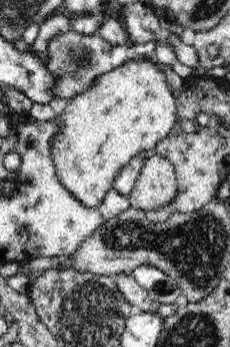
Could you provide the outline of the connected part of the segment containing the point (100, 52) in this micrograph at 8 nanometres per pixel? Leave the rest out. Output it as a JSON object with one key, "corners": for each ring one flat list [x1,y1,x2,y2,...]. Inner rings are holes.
{"corners":[[71,29,64,34,58,34,52,40,47,52,48,58,45,58,45,60,48,69,59,76,57,96,59,96,59,99,68,102,78,92,92,88,92,84,96,82,95,79,100,75,114,71,130,60,153,58,156,48,158,48,158,41,146,42,146,44,140,44,140,46,113,45,98,34,79,35,74,29]]}

